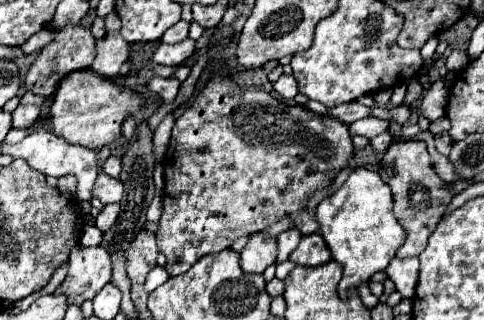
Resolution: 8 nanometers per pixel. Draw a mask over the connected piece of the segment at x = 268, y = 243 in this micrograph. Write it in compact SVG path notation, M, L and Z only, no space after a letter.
M255 233L249 237L245 249L241 251L241 269L247 273L263 273L277 259L277 239L265 233Z

